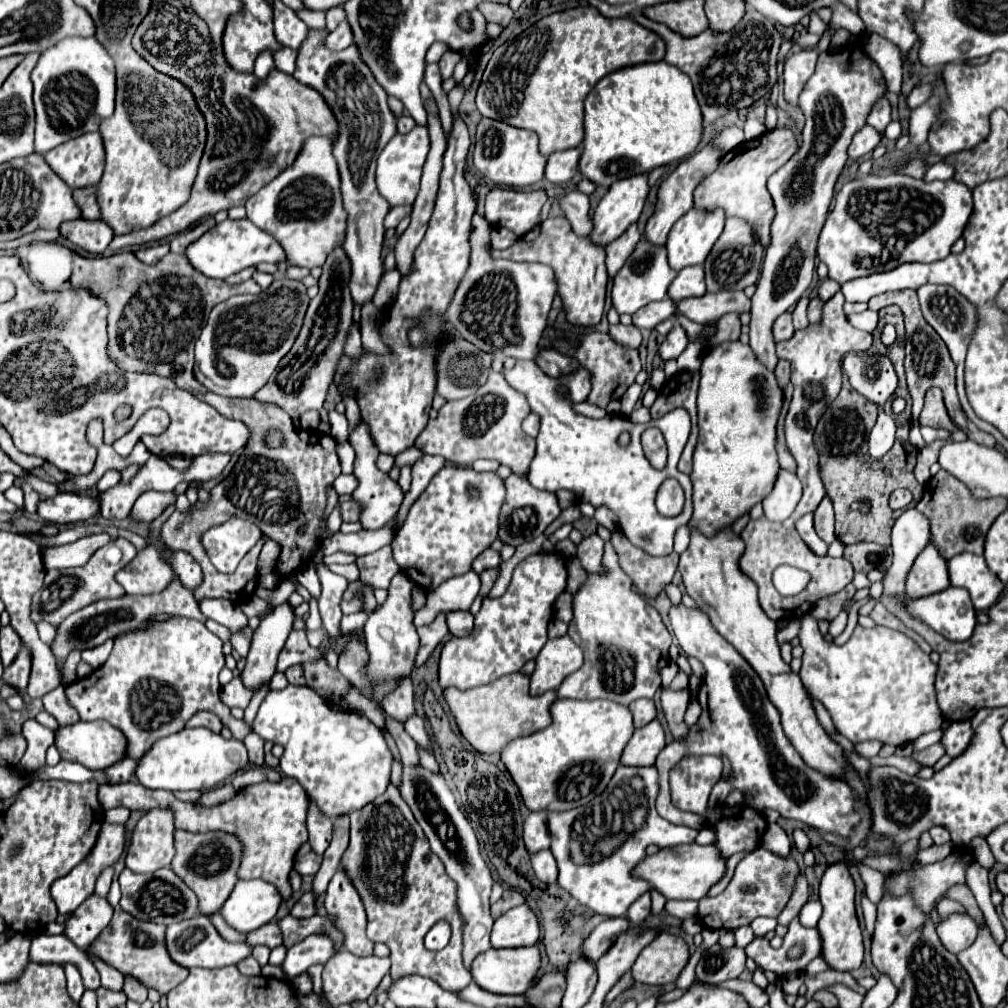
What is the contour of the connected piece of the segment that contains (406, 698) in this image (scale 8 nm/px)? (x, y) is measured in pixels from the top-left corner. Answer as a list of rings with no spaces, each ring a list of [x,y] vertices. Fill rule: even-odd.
[[[401,678],[401,686],[397,686],[397,690],[391,690],[381,700],[381,706],[389,716],[393,716],[399,722],[405,722],[415,712],[411,678]]]

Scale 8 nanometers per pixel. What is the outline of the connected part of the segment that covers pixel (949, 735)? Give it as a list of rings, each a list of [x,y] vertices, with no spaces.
[[[965,720],[965,722],[953,722],[943,732],[941,742],[943,742],[947,754],[951,758],[955,758],[957,754],[963,754],[965,752],[965,746],[969,744],[969,738],[973,738],[973,728],[971,728],[971,722]]]

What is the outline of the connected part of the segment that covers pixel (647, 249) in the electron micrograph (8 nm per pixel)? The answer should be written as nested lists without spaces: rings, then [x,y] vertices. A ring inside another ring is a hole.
[[[641,238],[633,254],[627,258],[627,264],[613,278],[613,290],[611,290],[613,306],[617,308],[619,314],[635,314],[645,304],[667,298],[667,288],[675,280],[675,276],[677,272],[667,262],[665,246],[653,246],[651,242]]]

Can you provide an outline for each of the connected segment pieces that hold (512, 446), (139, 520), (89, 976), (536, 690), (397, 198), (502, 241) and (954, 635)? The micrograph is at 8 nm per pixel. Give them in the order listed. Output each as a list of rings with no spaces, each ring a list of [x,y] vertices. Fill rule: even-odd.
[[[491,372],[485,386],[481,386],[469,398],[447,402],[437,418],[431,418],[427,428],[419,434],[415,446],[423,454],[443,456],[455,466],[471,466],[479,458],[497,460],[503,466],[509,466],[513,474],[525,476],[529,464],[535,456],[535,438],[527,436],[521,430],[521,422],[527,418],[529,406],[525,396],[513,390],[501,372]],[[469,412],[469,422],[467,422]]]
[[[149,490],[149,492],[141,494],[139,500],[135,502],[135,506],[133,506],[131,514],[129,514],[129,522],[133,522],[133,524],[149,524],[165,510],[165,506],[169,506],[173,502],[175,502],[173,492]]]
[[[39,934],[31,940],[31,952],[29,952],[31,962],[37,964],[75,964],[77,970],[83,976],[83,986],[87,990],[97,990],[101,986],[99,982],[99,972],[87,952],[77,950],[73,942],[65,936],[49,936],[49,934]]]
[[[569,636],[549,640],[535,658],[531,694],[539,696],[547,690],[557,690],[559,684],[579,666],[583,666],[583,652]]]
[[[407,100],[405,104],[407,112],[411,114],[411,118],[421,124],[415,126],[409,134],[397,134],[389,140],[389,144],[383,148],[379,162],[377,162],[377,188],[381,192],[381,196],[391,204],[391,206],[399,206],[399,204],[413,204],[415,196],[419,192],[419,180],[421,180],[421,168],[425,164],[427,152],[429,152],[429,132],[425,128],[427,122],[427,114],[423,110],[421,100]]]
[[[495,228],[493,230],[493,248],[497,248],[497,250],[509,248],[515,240],[517,240],[517,236],[507,228]]]
[[[949,586],[939,594],[931,594],[919,600],[909,600],[909,612],[915,612],[935,632],[947,640],[969,640],[975,628],[975,608],[969,592]]]

